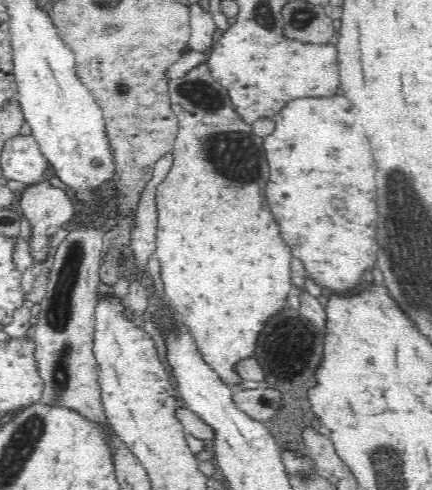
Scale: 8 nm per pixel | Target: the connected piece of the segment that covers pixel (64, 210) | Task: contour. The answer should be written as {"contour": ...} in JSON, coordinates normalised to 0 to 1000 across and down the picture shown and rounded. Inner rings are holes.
{"contour":[[[86,371],[65,378],[42,394],[39,408],[44,410],[44,422],[49,422],[49,435],[58,439],[63,451],[67,451],[67,463],[72,463],[67,484],[63,484],[72,529],[81,537],[104,537],[116,516],[113,484],[157,455],[171,439],[167,406],[150,390],[113,371]]]}

